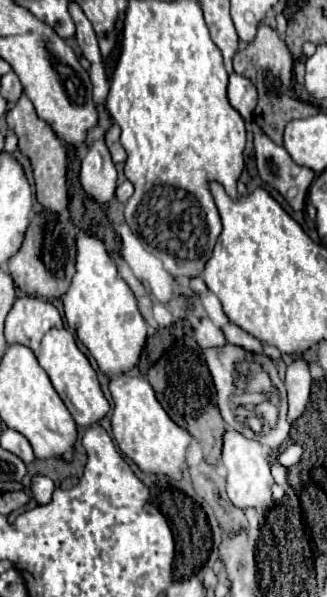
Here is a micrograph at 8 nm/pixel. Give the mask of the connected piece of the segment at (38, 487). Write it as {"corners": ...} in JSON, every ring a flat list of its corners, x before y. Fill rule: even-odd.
{"corners":[[36,474,32,480,32,494,38,500,38,504,50,504,54,492,54,482,42,474]]}

